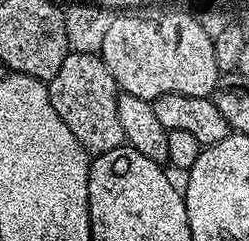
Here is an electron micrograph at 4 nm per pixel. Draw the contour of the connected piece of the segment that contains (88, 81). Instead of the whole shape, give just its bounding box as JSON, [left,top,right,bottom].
[46,52,125,155]

